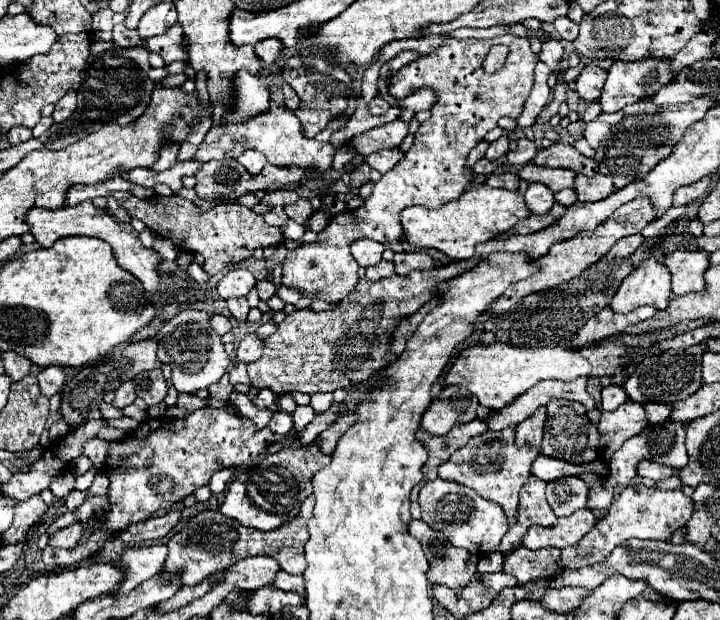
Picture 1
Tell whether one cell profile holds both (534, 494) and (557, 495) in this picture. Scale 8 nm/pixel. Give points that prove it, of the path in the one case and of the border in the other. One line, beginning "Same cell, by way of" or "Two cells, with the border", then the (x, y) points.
Two cells, with the border (547, 483), (545, 495), (547, 496), (548, 504), (550, 504), (552, 510), (554, 511), (554, 514), (556, 514), (558, 518)

